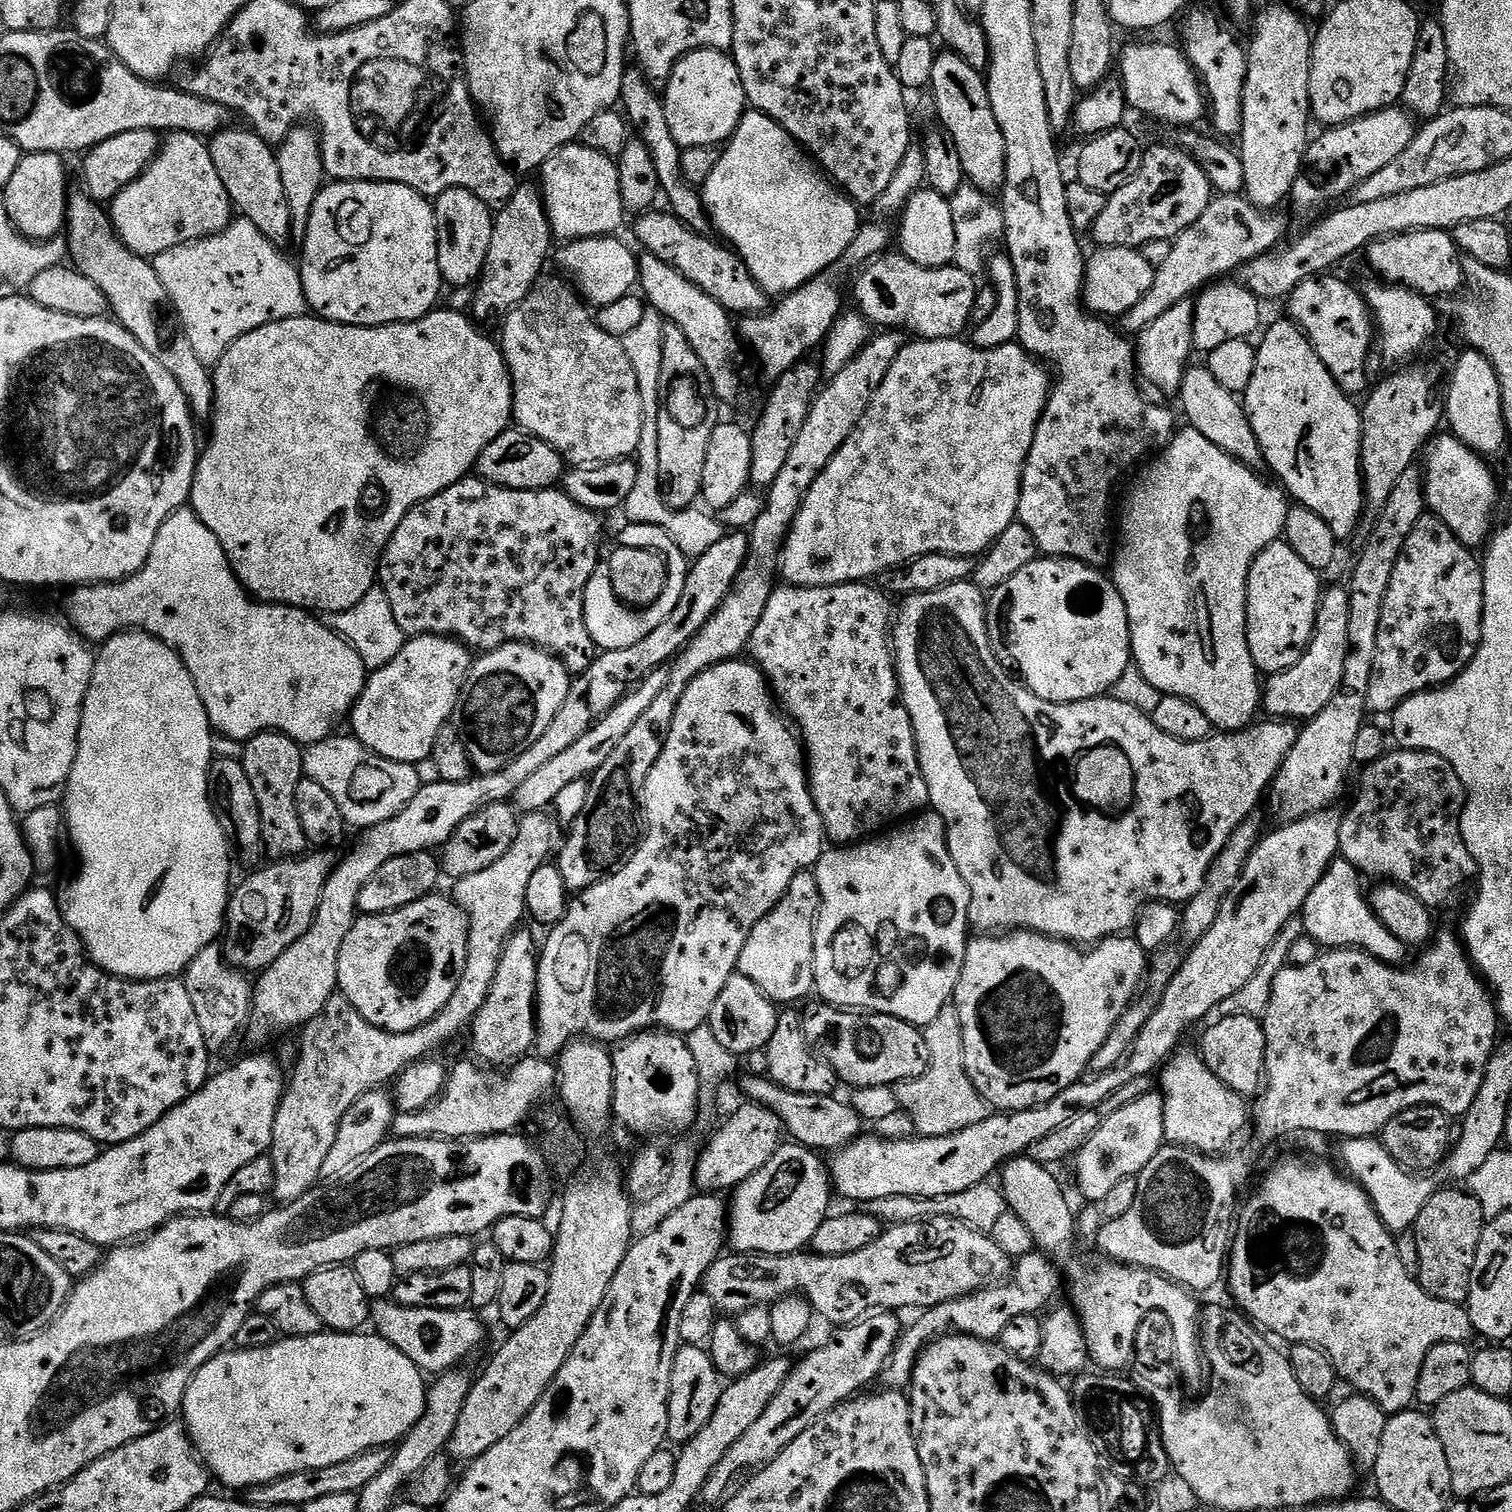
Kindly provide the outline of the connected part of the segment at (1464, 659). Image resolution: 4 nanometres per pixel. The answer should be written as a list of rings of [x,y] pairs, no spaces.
[[[1425,514],[1420,517],[1419,522],[1410,530],[1410,538],[1406,538],[1406,546],[1398,558],[1398,566],[1394,566],[1394,578],[1390,578],[1390,590],[1386,590],[1386,602],[1382,602],[1382,622],[1378,622],[1378,652],[1374,654],[1374,670],[1370,674],[1370,690],[1366,708],[1369,713],[1391,712],[1398,707],[1406,698],[1410,698],[1419,692],[1426,692],[1460,675],[1460,672],[1472,661],[1476,647],[1480,644],[1482,634],[1482,614],[1484,613],[1484,570],[1479,559],[1474,557],[1473,549],[1467,548],[1459,538],[1436,516]]]

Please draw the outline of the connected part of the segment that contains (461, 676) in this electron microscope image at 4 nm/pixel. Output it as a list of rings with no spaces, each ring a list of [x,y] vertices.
[[[450,636],[405,639],[396,657],[369,675],[350,713],[351,735],[387,760],[415,765],[429,759],[438,730],[453,719],[473,659],[473,653]]]

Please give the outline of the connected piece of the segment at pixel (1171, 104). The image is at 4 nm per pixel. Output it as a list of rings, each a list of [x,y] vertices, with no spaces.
[[[1132,44],[1118,56],[1118,79],[1127,107],[1164,124],[1196,126],[1206,116],[1206,97],[1200,77],[1188,57],[1172,44]]]

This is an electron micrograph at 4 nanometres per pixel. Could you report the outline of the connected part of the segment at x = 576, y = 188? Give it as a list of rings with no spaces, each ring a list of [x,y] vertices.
[[[573,142],[560,148],[538,170],[538,187],[548,209],[548,221],[557,241],[585,240],[595,236],[619,233],[620,223],[626,220],[619,190],[617,161]]]

